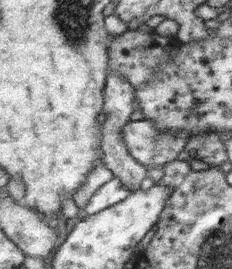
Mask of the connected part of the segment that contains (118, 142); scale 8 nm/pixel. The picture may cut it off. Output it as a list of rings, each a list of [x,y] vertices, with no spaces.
[[[109,72],[107,87],[105,88],[105,102],[103,113],[106,114],[103,121],[103,161],[114,177],[121,177],[122,181],[132,192],[138,191],[142,181],[148,176],[146,166],[142,165],[131,153],[123,136],[123,129],[131,122],[130,115],[135,110],[136,88],[121,73]]]

